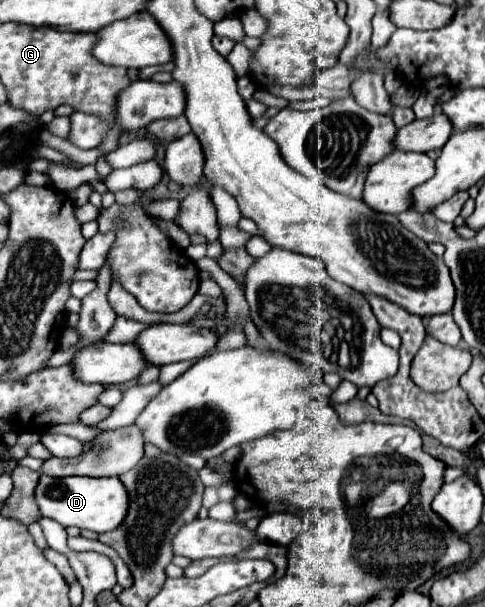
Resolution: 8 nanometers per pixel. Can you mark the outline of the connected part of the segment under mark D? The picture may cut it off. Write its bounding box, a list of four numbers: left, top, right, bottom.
[36,476,128,532]

